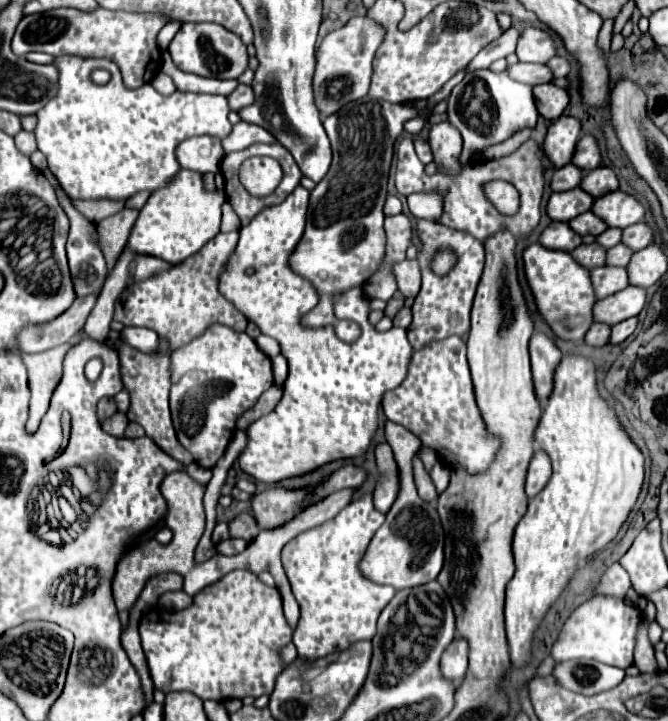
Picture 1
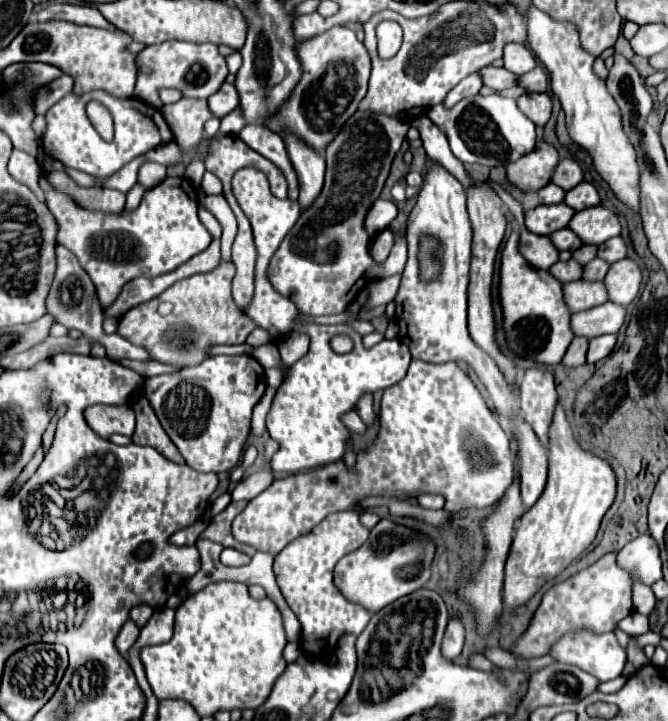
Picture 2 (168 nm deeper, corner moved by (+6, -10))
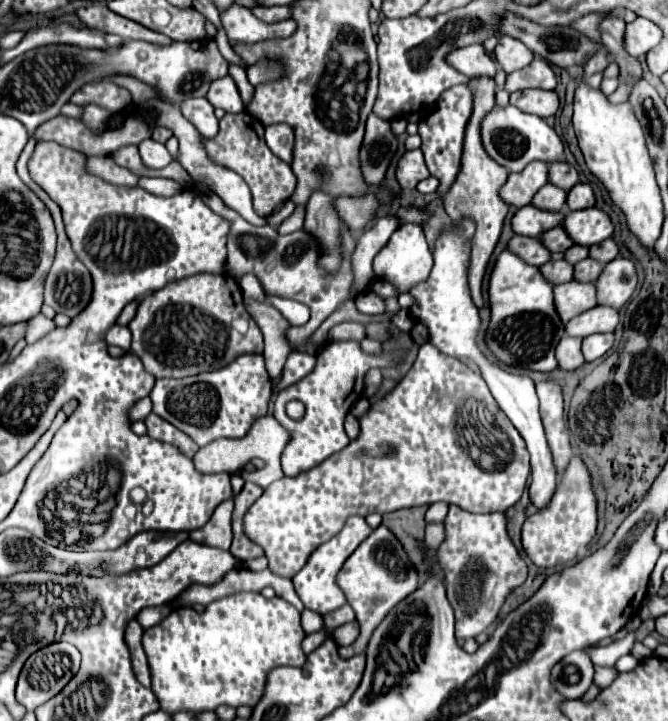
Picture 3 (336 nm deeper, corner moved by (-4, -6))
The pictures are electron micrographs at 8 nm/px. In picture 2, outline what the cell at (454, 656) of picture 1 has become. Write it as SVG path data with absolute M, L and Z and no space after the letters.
M452 619L448 623L448 629L446 629L446 635L442 641L442 655L448 661L456 661L458 655L462 653L462 645L464 645L464 629L456 619Z

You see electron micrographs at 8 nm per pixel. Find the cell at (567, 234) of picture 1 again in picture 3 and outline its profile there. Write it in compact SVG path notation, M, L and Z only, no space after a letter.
M514 235L508 241L508 251L514 251L514 255L518 255L524 263L530 263L534 267L540 267L550 261L550 251L540 243L538 237Z

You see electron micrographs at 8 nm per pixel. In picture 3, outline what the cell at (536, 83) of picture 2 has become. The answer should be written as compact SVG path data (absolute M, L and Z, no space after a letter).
M538 55L530 63L530 67L522 67L518 71L508 73L506 83L504 83L504 89L508 93L530 89L530 87L538 87L538 89L554 89L556 87L556 77L550 69L550 63Z

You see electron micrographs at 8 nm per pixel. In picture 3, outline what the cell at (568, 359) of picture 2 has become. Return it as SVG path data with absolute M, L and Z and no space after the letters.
M562 337L562 343L558 343L558 367L564 371L572 371L580 365L584 365L584 357L580 351L582 339L576 337Z

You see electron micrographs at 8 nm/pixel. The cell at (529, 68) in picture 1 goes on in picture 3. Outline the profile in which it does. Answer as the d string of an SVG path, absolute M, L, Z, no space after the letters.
M470 45L470 47L460 47L458 51L450 51L446 61L468 77L480 77L480 75L494 77L496 75L496 65L490 61L484 47L480 45Z

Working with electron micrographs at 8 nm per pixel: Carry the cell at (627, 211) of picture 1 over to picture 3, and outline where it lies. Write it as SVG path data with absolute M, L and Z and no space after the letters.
M596 207L566 213L566 223L562 223L562 227L566 233L570 233L570 239L574 239L576 245L586 247L608 239L614 231L610 217Z

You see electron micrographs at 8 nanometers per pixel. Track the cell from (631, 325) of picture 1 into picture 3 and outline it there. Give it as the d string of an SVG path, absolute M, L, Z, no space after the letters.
M598 333L598 335L590 335L582 341L582 355L586 361L594 361L600 359L608 353L608 349L614 343L614 333Z

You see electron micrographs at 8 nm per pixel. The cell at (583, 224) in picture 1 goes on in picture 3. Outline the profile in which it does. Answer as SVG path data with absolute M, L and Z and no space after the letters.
M556 227L554 231L544 231L540 239L542 243L546 243L546 247L550 247L550 251L566 251L568 247L574 245L562 227Z

